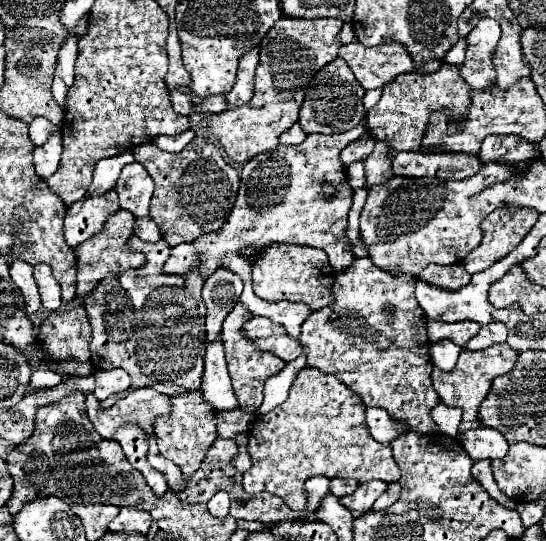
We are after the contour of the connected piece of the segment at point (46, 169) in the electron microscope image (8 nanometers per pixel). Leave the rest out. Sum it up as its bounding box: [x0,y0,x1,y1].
[34,133,62,179]

